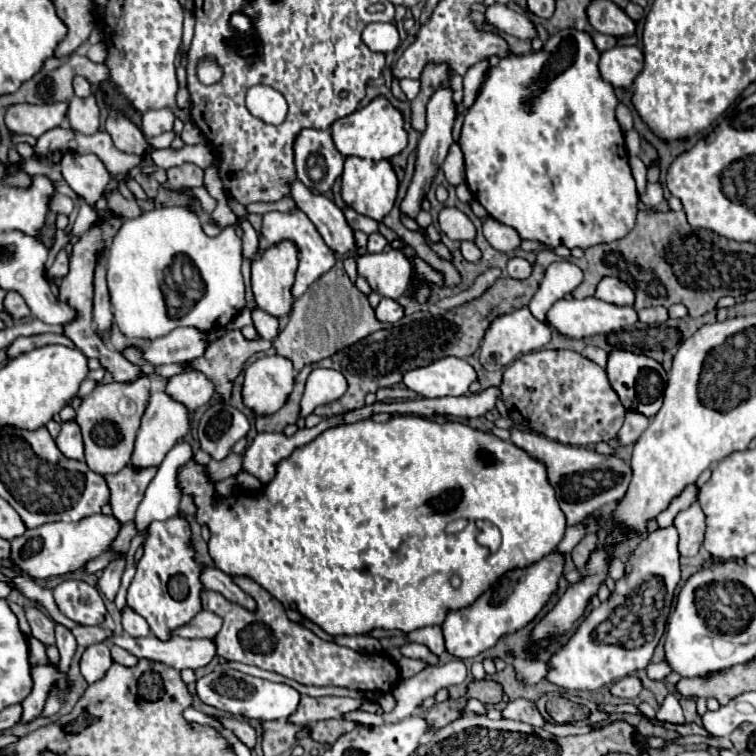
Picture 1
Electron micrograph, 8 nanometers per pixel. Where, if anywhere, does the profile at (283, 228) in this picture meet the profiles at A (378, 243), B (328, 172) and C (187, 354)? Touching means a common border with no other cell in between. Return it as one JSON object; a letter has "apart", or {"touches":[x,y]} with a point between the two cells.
{"A":"apart","B":"apart","C":"apart"}

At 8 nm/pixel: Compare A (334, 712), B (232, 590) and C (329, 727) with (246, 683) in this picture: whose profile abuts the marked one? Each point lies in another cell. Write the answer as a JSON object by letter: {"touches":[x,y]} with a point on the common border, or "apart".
{"A":{"touches":[297,708]},"B":"apart","C":"apart"}

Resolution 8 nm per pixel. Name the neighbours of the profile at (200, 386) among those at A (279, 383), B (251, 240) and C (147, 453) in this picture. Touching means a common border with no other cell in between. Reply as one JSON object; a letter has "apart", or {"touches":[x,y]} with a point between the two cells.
{"A":"apart","B":"apart","C":{"touches":[178,400]}}

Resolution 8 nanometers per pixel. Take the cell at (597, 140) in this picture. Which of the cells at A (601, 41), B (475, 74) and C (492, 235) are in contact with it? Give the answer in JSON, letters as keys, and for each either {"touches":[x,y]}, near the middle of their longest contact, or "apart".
{"A":{"touches":[594,44]},"B":{"touches":[478,89]},"C":{"touches":[507,225]}}

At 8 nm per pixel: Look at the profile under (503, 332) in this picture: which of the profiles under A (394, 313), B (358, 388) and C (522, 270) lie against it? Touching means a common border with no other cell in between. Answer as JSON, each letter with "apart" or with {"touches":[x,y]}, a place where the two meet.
{"A":"apart","B":{"touches":[494,319]},"C":"apart"}

